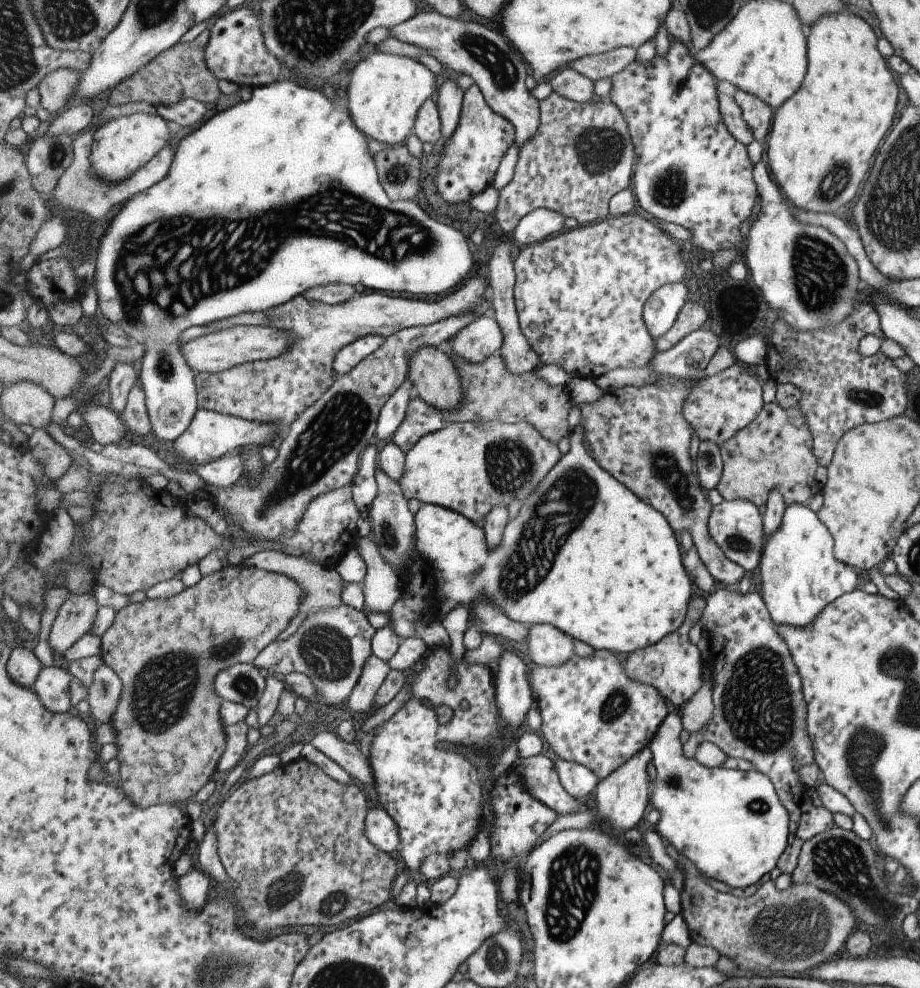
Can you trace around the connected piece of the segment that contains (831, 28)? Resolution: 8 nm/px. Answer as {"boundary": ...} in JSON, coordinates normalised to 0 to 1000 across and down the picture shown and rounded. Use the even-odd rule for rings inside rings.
{"boundary":[[[918,10],[892,15],[879,25],[876,72],[870,88],[840,111],[836,136],[833,136],[835,172],[860,210],[913,219],[929,200],[945,172],[947,158],[971,123],[975,105],[975,85],[951,45],[945,24]]]}

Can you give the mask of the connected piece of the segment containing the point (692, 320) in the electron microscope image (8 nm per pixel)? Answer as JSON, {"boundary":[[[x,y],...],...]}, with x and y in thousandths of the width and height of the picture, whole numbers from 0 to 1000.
{"boundary":[[[747,305],[738,317],[734,330],[713,344],[714,354],[729,354],[748,338],[762,333],[768,324],[771,324],[771,318],[762,308]]]}

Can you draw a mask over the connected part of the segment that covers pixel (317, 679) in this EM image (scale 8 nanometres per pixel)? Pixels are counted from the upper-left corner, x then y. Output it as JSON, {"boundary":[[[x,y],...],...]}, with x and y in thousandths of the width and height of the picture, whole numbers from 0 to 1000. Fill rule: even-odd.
{"boundary":[[[372,610],[366,615],[348,615],[335,622],[322,641],[310,649],[295,651],[277,667],[276,673],[291,682],[332,681],[346,696],[346,707],[351,717],[371,713],[383,703],[391,690],[396,672],[405,664],[404,648],[409,637],[401,632],[399,623]]]}

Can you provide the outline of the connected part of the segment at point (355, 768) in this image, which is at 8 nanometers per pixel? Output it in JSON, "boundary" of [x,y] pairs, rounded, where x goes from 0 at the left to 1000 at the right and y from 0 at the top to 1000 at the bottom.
{"boundary":[[[355,740],[343,742],[335,752],[368,772],[382,785],[408,798],[409,789],[400,764],[397,765],[397,761],[392,761],[388,752],[378,752],[371,749],[368,744],[364,745]]]}

